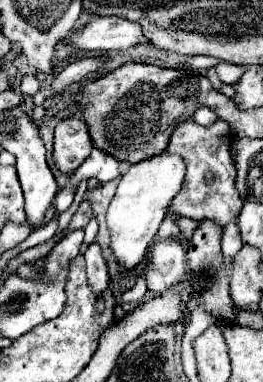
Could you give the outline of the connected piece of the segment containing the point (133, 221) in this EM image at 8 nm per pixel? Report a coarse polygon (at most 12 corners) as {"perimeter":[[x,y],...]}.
{"perimeter":[[177,155],[129,167],[107,209],[115,263],[135,269],[185,177]]}

